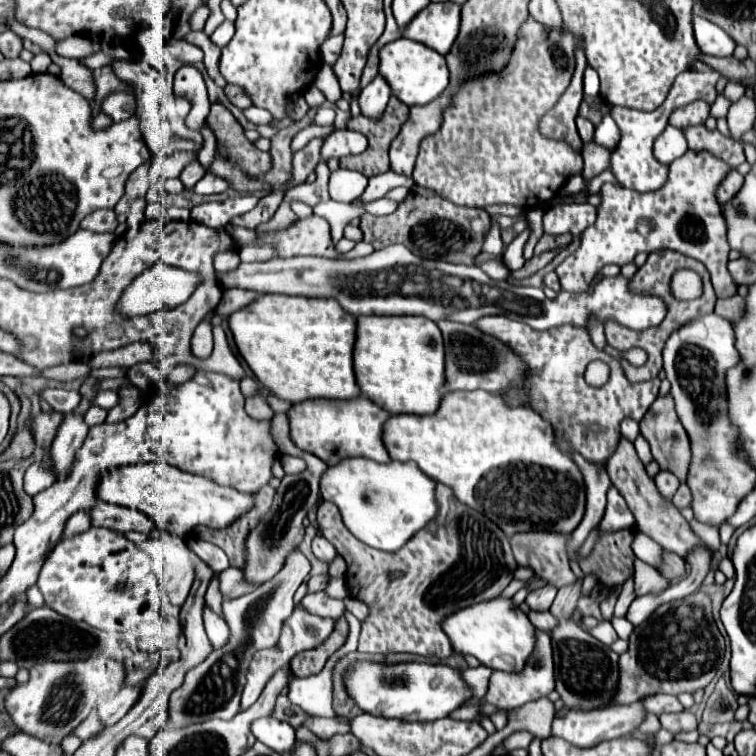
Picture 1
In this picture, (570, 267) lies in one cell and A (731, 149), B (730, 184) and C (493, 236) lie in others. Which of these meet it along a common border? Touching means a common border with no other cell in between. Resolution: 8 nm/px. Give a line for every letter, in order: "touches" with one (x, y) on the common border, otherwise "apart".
A: touches (711, 156)
B: touches (718, 185)
C: apart

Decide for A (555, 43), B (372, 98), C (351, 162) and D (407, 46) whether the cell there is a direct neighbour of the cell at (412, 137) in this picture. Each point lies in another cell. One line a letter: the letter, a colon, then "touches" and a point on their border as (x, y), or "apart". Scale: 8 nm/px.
A: touches (431, 133)
B: apart
C: touches (395, 137)
D: touches (431, 101)

